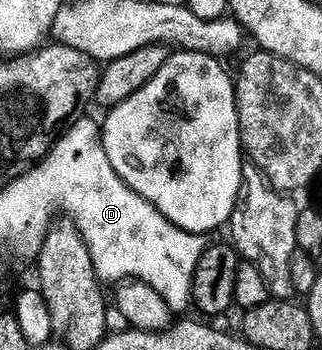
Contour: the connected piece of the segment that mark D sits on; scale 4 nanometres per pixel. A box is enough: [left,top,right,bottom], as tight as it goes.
[55,118,209,313]

